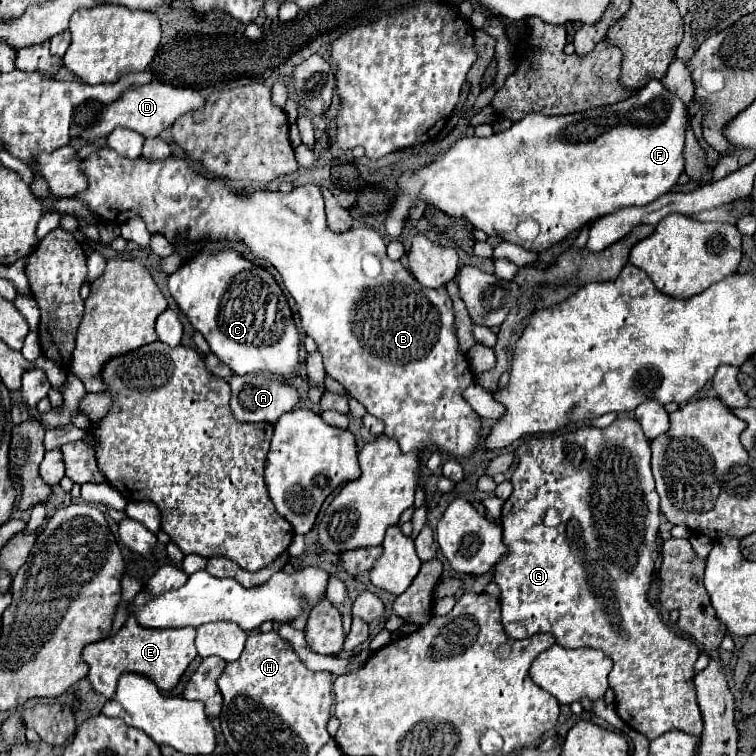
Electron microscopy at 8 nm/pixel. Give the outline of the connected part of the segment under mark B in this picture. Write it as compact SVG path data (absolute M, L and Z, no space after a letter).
M102 147L98 155L84 159L82 171L90 183L88 189L80 193L80 199L108 223L138 215L148 225L150 233L162 233L168 241L174 241L178 233L190 235L194 241L202 237L240 239L256 257L272 263L298 305L300 327L316 341L318 351L322 353L326 375L344 385L344 389L356 397L370 415L384 423L384 435L394 439L402 453L420 453L428 447L436 447L456 459L472 457L476 453L482 441L482 423L478 413L462 397L464 389L474 383L474 375L468 357L458 347L458 329L450 295L444 287L422 287L402 263L390 261L386 255L386 243L378 231L370 227L354 227L346 233L332 233L326 225L324 197L318 185L302 185L290 193L258 189L252 197L238 197L224 181L204 179L194 173L186 159L126 159L112 153L108 147Z

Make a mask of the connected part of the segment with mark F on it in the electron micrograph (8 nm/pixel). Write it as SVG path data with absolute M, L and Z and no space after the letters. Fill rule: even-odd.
M650 79L650 83L630 99L608 107L562 117L528 113L504 133L486 139L462 137L446 155L438 155L434 161L402 173L398 179L402 195L388 213L386 231L390 237L398 237L410 205L424 199L428 205L434 205L448 215L464 215L486 235L496 235L528 251L544 251L592 219L604 217L622 207L648 205L668 193L684 171L682 147L686 125L686 107L678 97L668 93L658 79Z

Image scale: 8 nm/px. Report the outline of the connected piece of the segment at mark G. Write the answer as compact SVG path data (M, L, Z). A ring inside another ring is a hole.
M616 419L612 425L608 425L604 429L578 427L568 433L550 433L550 435L532 437L516 449L516 457L518 457L518 465L510 479L514 491L502 507L502 531L504 531L504 545L508 547L508 553L496 563L496 567L492 571L492 581L500 587L498 601L500 601L500 609L502 609L504 633L510 639L528 639L536 633L552 633L556 643L562 647L600 649L614 663L614 667L610 671L610 689L614 691L616 713L628 727L644 733L648 739L654 739L656 735L660 735L660 731L672 731L672 729L680 729L680 731L700 739L704 725L702 725L702 713L700 713L700 707L696 701L696 689L694 689L694 677L696 677L694 665L696 665L700 651L690 639L676 635L662 621L658 609L648 601L648 587L652 581L654 563L658 559L656 537L658 537L658 525L660 525L660 507L658 507L658 493L654 489L654 477L650 471L650 441L646 439L640 423L636 419ZM548 509L558 511L560 525L556 525L556 527L544 525L544 517L546 517Z

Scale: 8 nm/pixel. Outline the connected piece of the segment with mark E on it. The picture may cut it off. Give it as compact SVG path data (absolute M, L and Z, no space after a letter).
M134 615L128 617L124 627L108 639L90 643L82 649L82 657L88 663L88 679L92 687L102 693L106 699L112 697L116 689L116 681L122 673L140 673L144 677L150 677L160 691L170 691L186 671L188 663L196 657L194 647L196 629L148 629L142 627Z

